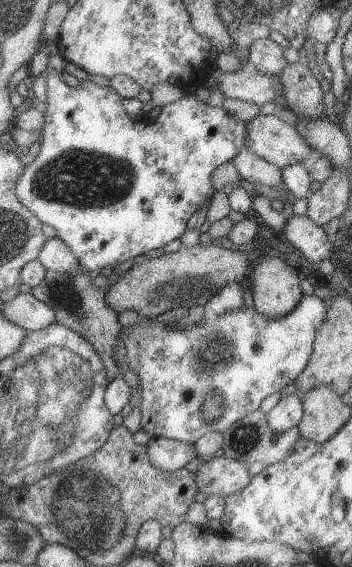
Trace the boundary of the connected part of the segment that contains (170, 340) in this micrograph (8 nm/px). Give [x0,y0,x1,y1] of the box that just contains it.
[113,295,326,444]

